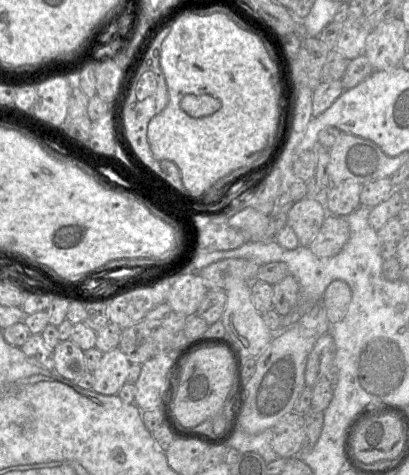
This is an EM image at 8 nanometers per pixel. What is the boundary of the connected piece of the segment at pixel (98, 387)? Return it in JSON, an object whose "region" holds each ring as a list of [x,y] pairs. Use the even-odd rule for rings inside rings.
{"region":[[[118,347],[103,353],[100,363],[92,372],[92,390],[102,395],[117,395],[127,382],[131,363]]]}

